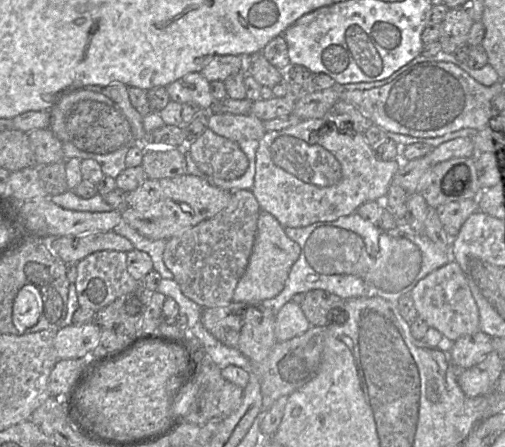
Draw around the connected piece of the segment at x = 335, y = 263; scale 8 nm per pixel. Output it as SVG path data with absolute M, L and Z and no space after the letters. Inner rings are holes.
M356 211L335 221L285 227L284 232L299 245L300 255L290 269L283 290L261 302L267 304L275 316L293 295L313 289L333 293L344 300L377 296L397 302L429 273L453 261L451 247L445 252L425 234L415 233L408 224L383 230L364 220Z

